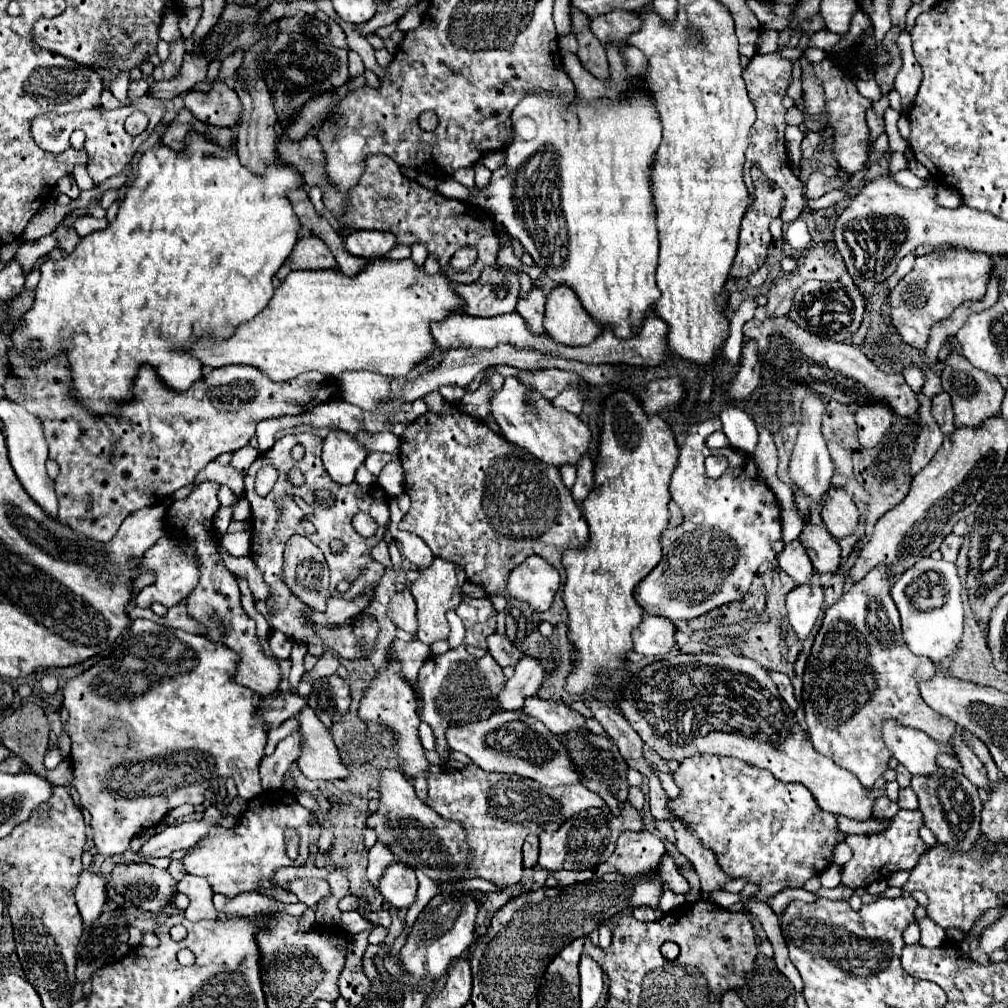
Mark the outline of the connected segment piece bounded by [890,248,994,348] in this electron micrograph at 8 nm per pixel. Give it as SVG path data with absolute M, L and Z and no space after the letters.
M964 248L936 250L930 254L918 256L912 272L908 272L890 292L890 306L892 306L890 316L896 332L902 336L902 340L908 346L924 348L930 326L936 320L948 318L950 312L958 308L964 300L984 298L992 268L994 268L992 256L982 252L970 252Z

